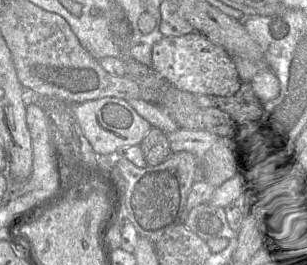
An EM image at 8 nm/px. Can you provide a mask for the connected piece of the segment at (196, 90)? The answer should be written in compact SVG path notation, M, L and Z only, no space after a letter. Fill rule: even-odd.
M197 32L179 37L163 36L153 46L151 68L179 92L194 99L230 97L243 83L237 59Z

